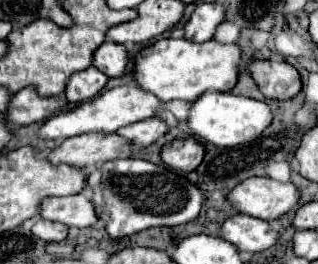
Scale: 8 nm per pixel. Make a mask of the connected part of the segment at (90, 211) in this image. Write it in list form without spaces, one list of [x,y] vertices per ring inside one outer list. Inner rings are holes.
[[[86,194],[46,198],[42,202],[40,218],[56,220],[56,222],[62,222],[66,226],[76,226],[76,228],[90,228],[98,222],[94,204]]]

